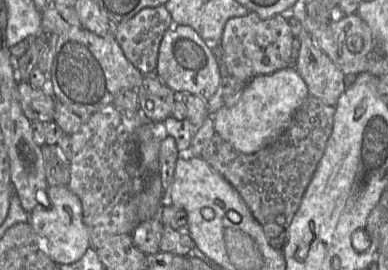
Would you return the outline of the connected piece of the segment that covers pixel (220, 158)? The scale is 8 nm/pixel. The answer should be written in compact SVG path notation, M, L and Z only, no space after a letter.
M309 95L296 111L288 129L273 144L248 155L234 149L216 133L201 154L201 158L239 192L275 249L284 247L283 240L277 238L281 233L286 233L287 241L287 231L332 133L335 110Z

